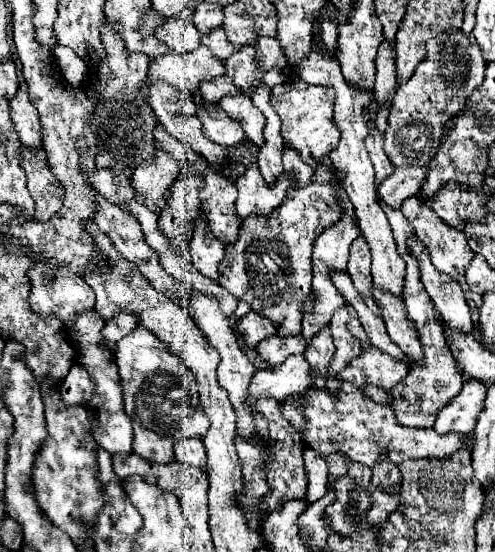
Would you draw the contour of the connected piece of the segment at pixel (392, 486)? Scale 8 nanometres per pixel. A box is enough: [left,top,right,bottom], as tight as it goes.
[372,456,402,492]

